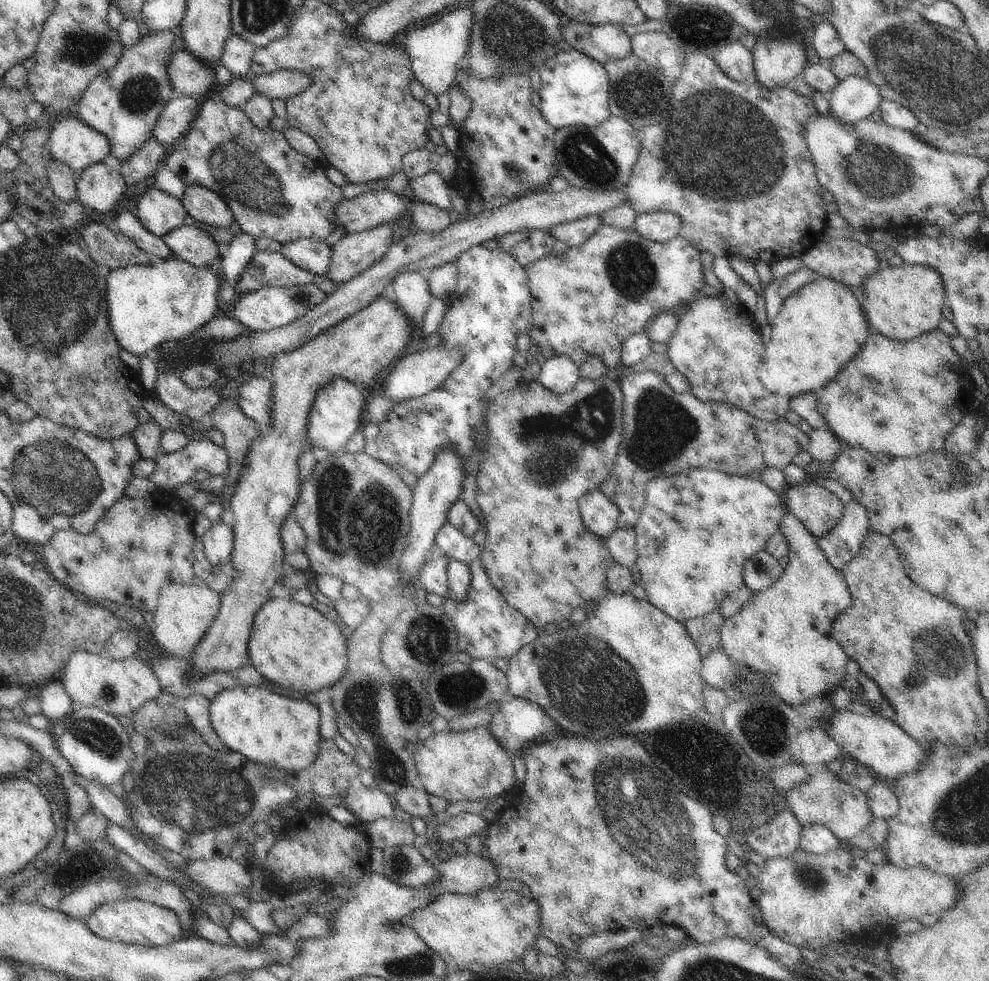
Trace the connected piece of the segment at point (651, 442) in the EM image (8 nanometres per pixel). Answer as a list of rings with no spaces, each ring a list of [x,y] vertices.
[[[634,370],[622,379],[620,390],[624,394],[623,438],[612,474],[602,482],[599,489],[620,510],[617,526],[623,529],[635,528],[646,502],[646,484],[655,478],[680,474],[688,468],[700,466],[729,475],[750,476],[752,473],[761,473],[765,468],[784,470],[792,464],[797,454],[808,452],[809,436],[785,418],[764,422],[732,404],[704,404],[692,393],[675,392],[668,385],[665,376],[651,370]]]

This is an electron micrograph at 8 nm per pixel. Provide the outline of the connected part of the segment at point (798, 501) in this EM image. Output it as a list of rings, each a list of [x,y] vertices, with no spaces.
[[[804,481],[789,487],[783,499],[786,510],[817,539],[833,530],[844,514],[845,505],[840,499],[818,484]]]

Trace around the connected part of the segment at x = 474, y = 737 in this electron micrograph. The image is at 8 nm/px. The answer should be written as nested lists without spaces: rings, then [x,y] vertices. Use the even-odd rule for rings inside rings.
[[[478,726],[456,732],[448,728],[438,734],[426,734],[425,740],[424,744],[417,745],[416,770],[421,785],[430,795],[445,798],[450,803],[488,801],[515,787],[512,759],[488,730]]]

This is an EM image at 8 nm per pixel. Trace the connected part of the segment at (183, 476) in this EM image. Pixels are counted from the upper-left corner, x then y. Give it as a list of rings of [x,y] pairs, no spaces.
[[[193,438],[180,452],[160,453],[150,480],[157,492],[168,495],[174,488],[190,483],[198,470],[206,470],[210,476],[226,476],[229,468],[230,462],[224,447],[216,446],[210,438]]]

